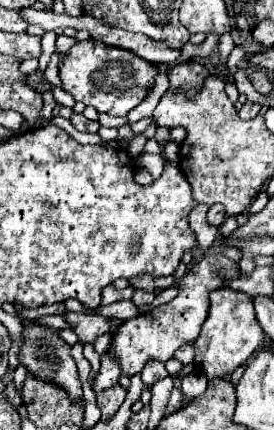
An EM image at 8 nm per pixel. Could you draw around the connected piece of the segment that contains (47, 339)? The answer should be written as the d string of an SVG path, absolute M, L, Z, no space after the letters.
M34 320L28 328L24 328L24 338L26 338L26 344L20 350L18 358L22 364L26 364L28 372L40 380L48 380L48 382L54 382L58 386L64 386L72 400L80 398L82 396L82 384L78 378L78 368L76 368L74 358L70 356L70 346L58 336L58 332L42 326Z

